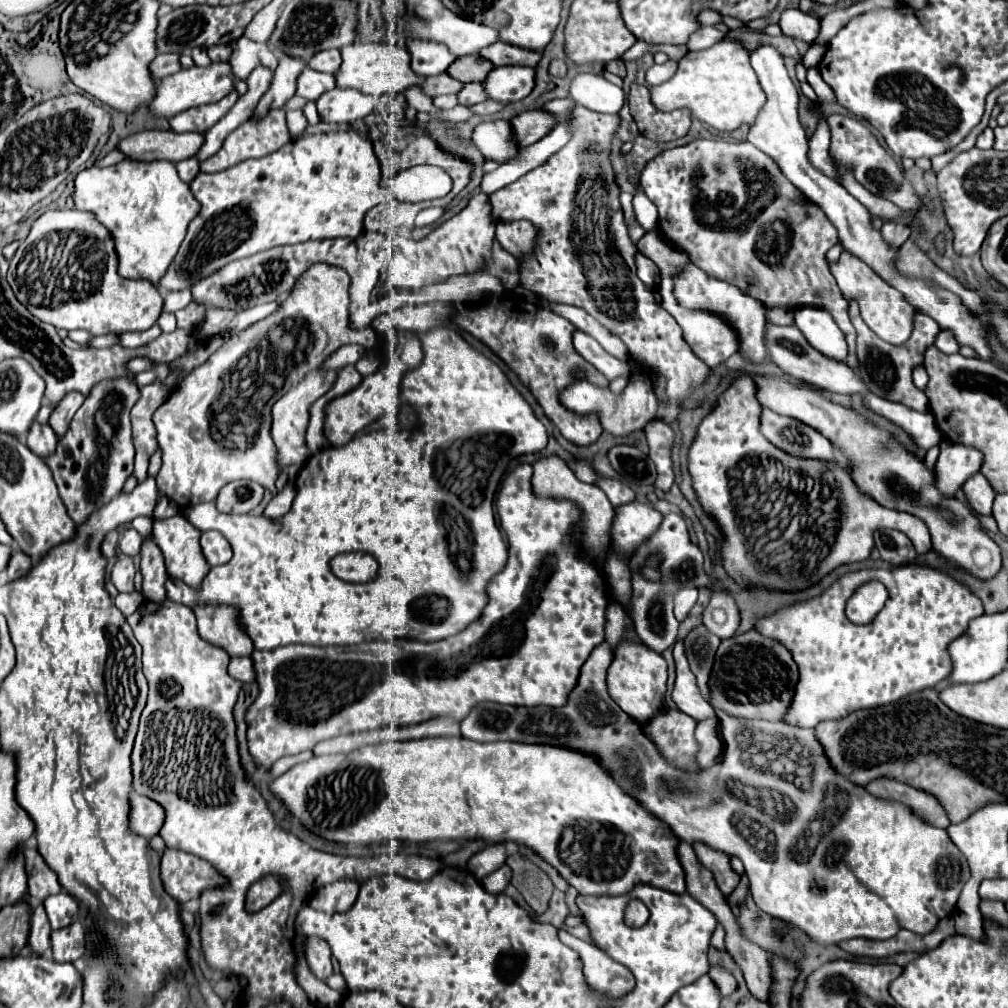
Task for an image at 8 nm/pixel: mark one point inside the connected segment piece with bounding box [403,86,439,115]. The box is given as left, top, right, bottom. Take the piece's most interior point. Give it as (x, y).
(415, 98)

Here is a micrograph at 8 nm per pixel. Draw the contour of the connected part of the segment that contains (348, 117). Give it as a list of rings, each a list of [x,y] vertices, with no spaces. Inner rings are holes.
[[[334,89],[318,101],[318,115],[324,123],[352,123],[364,119],[374,109],[370,95],[352,89]]]

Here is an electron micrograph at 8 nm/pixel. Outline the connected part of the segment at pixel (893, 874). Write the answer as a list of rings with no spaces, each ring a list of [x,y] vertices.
[[[610,601],[606,607],[608,641],[590,653],[564,707],[510,707],[500,703],[478,703],[460,723],[462,737],[480,743],[518,741],[568,747],[572,751],[596,757],[630,797],[638,799],[638,803],[642,803],[654,817],[662,819],[680,839],[686,839],[688,843],[700,841],[728,853],[730,857],[736,855],[742,859],[750,883],[746,875],[740,877],[738,887],[730,897],[726,897],[730,907],[740,907],[752,891],[754,903],[764,913],[792,923],[818,945],[838,945],[854,937],[890,939],[900,929],[926,935],[934,929],[936,921],[952,913],[964,883],[970,879],[966,857],[948,839],[944,829],[930,827],[910,815],[910,809],[900,803],[876,799],[866,793],[864,787],[836,775],[830,769],[822,745],[814,739],[812,729],[762,719],[736,719],[716,711],[722,725],[722,737],[726,741],[724,761],[718,767],[698,771],[698,775],[668,765],[656,745],[644,737],[640,723],[620,711],[608,695],[606,669],[612,663],[612,649],[622,637],[638,639],[622,605]]]

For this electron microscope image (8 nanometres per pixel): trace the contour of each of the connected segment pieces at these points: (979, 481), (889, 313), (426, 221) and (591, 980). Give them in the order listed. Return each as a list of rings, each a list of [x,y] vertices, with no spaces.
[[[976,473],[972,477],[968,477],[962,485],[962,491],[970,503],[970,507],[978,513],[978,515],[984,515],[988,517],[992,513],[992,501],[996,497],[994,489],[990,487],[990,483],[986,481],[984,475]]]
[[[842,251],[840,259],[836,263],[830,263],[830,271],[840,287],[840,291],[846,295],[846,299],[856,299],[860,303],[860,313],[866,325],[880,335],[884,341],[892,345],[902,345],[910,333],[912,333],[912,315],[914,307],[890,285],[886,285],[862,259],[856,255],[850,255],[848,251]]]
[[[430,207],[430,209],[424,209],[418,213],[416,217],[416,227],[426,227],[426,225],[432,225],[434,221],[438,221],[444,213],[444,207]]]
[[[564,929],[558,931],[558,937],[570,945],[572,949],[576,949],[584,961],[584,973],[586,973],[586,981],[592,989],[596,991],[604,991],[612,997],[618,997],[632,991],[634,987],[634,977],[632,973],[616,963],[614,959],[610,959],[608,955],[602,955],[600,949],[592,947],[590,943],[586,941],[580,941],[576,937],[572,937],[570,933],[566,933]]]

